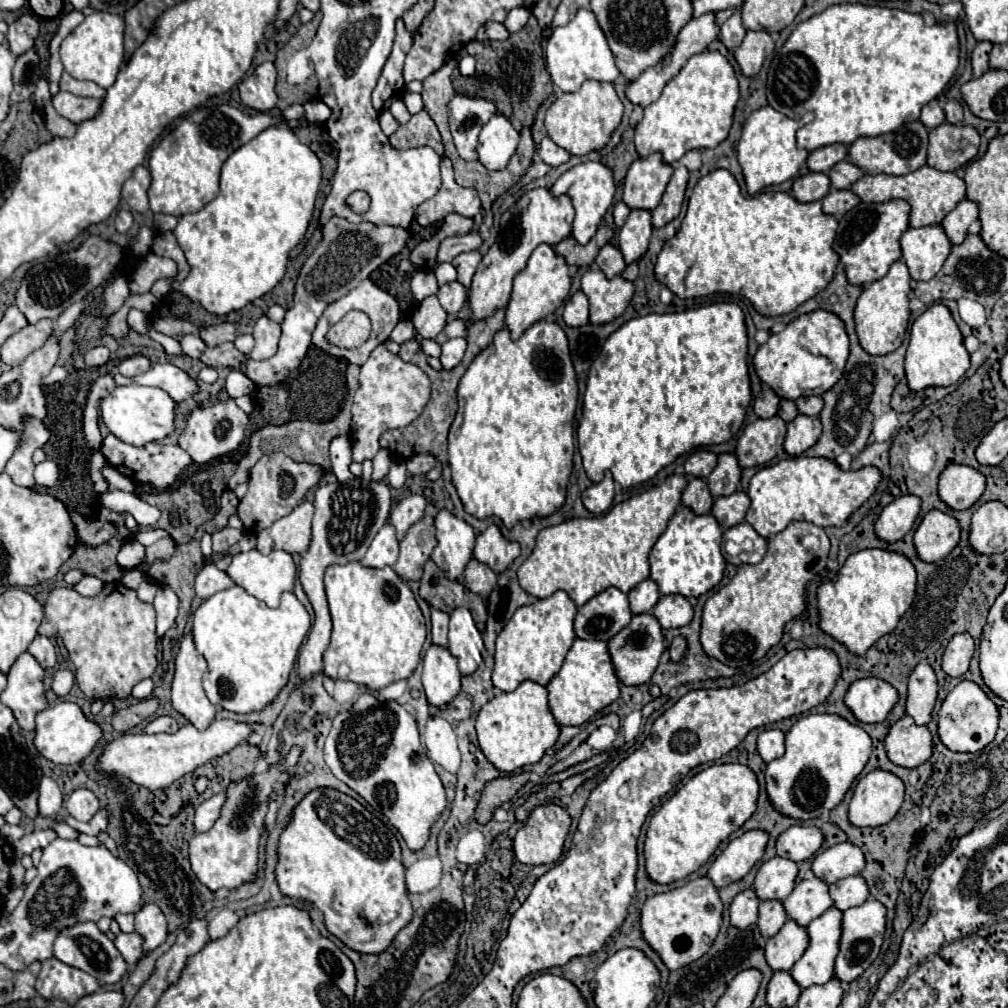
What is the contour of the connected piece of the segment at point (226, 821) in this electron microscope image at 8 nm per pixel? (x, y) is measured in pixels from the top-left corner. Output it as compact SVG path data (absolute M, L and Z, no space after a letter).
M292 749L288 757L280 763L270 767L266 773L260 775L248 775L238 783L232 783L226 791L228 801L226 809L222 811L222 817L214 823L212 829L204 833L196 833L190 841L190 863L192 871L198 877L202 885L206 885L210 891L218 891L220 887L234 889L244 881L250 881L258 867L258 839L264 827L264 815L268 809L268 795L272 793L272 785L276 779L288 781L288 769L294 767L296 759L300 755L300 749Z

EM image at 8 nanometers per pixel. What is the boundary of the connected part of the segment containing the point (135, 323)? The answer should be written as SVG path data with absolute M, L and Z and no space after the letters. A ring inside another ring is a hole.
M130 309L128 313L128 325L140 335L148 335L148 315L138 309Z

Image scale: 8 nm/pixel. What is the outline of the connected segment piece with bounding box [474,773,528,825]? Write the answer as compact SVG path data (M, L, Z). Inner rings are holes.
M506 775L506 777L498 777L494 781L490 781L486 785L486 789L482 791L482 797L478 801L478 807L476 807L476 813L474 813L474 819L480 823L480 825L486 825L490 819L492 819L492 813L502 805L506 803L508 799L512 799L516 795L516 791L526 783L526 775Z

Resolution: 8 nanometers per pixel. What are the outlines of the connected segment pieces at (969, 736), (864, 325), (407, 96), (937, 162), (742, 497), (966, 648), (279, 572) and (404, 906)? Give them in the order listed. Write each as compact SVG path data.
M960 681L948 693L938 711L938 735L940 741L950 751L978 753L996 737L996 729L998 729L998 709L990 701L990 697L972 681Z
M896 261L890 267L886 277L870 283L858 297L858 303L854 309L854 325L856 325L858 341L862 349L866 349L866 353L882 355L882 353L892 353L894 349L898 349L910 319L910 313L908 313L910 281L912 279L908 275L908 267L902 261Z
M404 93L404 105L406 105L406 109L408 109L408 113L410 115L414 115L414 113L418 113L424 105L422 105L422 97L420 97L420 93Z
M942 123L928 135L928 165L938 171L958 171L978 153L980 135L974 127Z
M736 491L736 493L728 495L728 497L714 499L712 515L716 517L716 521L718 521L718 525L722 529L730 529L730 527L744 521L748 507L750 507L748 495L744 491Z
M968 633L954 635L944 649L942 671L950 677L962 677L970 667L972 655L974 655L974 639Z
M256 549L238 553L232 557L226 575L240 587L244 587L252 597L264 601L268 607L278 607L280 595L284 591L294 589L294 579L296 579L296 565L292 561L292 555L286 551L274 551L270 555L262 555Z
M312 789L306 793L292 811L290 823L282 829L276 851L276 881L280 891L284 891L288 897L304 899L316 905L324 913L326 929L350 949L360 953L380 953L412 919L412 905L404 885L404 865L400 863L398 839L382 819L378 819L350 795L338 789Z

